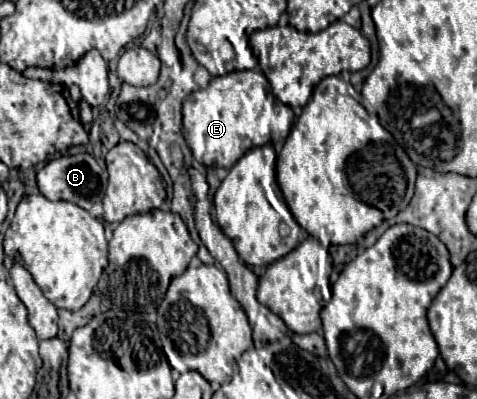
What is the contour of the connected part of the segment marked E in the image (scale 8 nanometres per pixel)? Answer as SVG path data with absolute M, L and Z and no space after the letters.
M259 69L251 71L231 71L225 77L215 77L205 89L199 89L191 93L183 103L183 127L187 131L185 139L187 145L193 151L193 157L199 163L205 163L207 167L225 167L231 169L235 161L240 159L250 149L271 143L275 149L279 149L285 143L285 137L289 135L293 127L293 111L277 101L273 93L269 91L267 77Z

